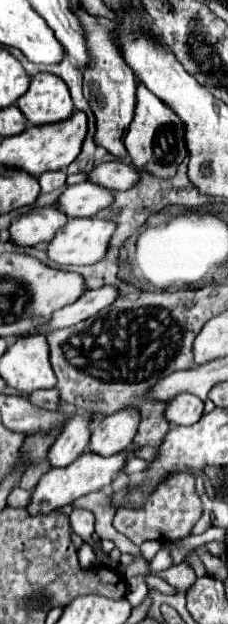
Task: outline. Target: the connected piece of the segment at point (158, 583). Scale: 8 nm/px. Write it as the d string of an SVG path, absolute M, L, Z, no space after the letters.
M148 576L146 579L148 588L153 588L167 595L175 595L176 588L169 585L165 580L157 576Z

